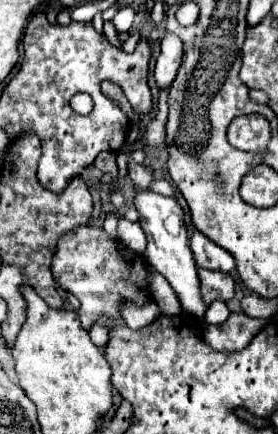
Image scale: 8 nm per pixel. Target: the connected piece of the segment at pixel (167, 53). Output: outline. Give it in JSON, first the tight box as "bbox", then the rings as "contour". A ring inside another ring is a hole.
{"bbox":[154,32,182,88],"contour":[[[166,32],[166,36],[160,42],[160,56],[156,60],[156,68],[154,68],[154,78],[158,82],[160,88],[168,88],[172,84],[172,80],[176,78],[176,72],[182,64],[182,40],[172,34]]]}

